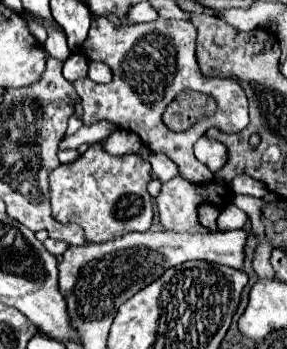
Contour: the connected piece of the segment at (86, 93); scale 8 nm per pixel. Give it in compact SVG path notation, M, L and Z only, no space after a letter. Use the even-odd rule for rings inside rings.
M94 16L82 48L88 58L104 60L114 72L114 80L110 84L96 84L90 78L76 80L74 86L82 100L84 126L106 120L118 128L130 130L138 134L152 152L166 154L172 162L176 162L182 178L188 182L212 182L210 168L194 156L194 144L210 126L236 132L244 130L248 126L248 102L242 86L236 80L216 80L200 74L194 56L196 34L190 22L158 18L154 22L118 28L106 18ZM186 89L212 94L216 98L218 112L212 118L194 124L186 132L170 132L162 122L162 112L180 90Z

